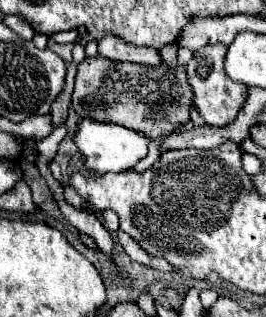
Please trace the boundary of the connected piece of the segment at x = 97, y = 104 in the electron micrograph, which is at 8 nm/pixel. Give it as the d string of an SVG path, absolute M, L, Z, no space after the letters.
M95 56L85 58L77 68L73 110L79 114L81 120L89 118L95 122L113 122L131 130L141 130L149 138L159 138L169 136L179 126L189 122L191 104L193 92L181 66L173 70L165 64L145 68Z

